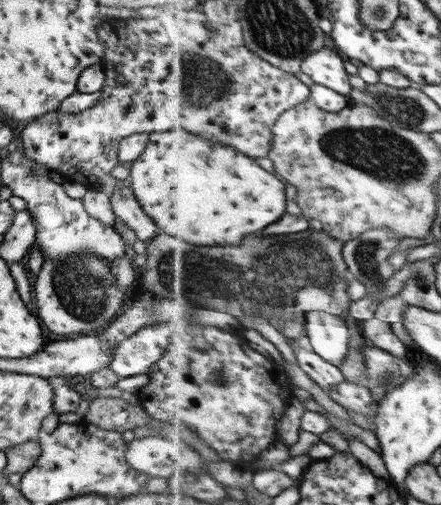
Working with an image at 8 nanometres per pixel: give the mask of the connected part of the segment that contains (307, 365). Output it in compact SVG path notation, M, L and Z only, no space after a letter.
M295 346L296 360L304 372L312 379L327 390L345 383L344 373L337 365L331 364L328 360L325 360L317 352L305 350L305 347L301 349Z

